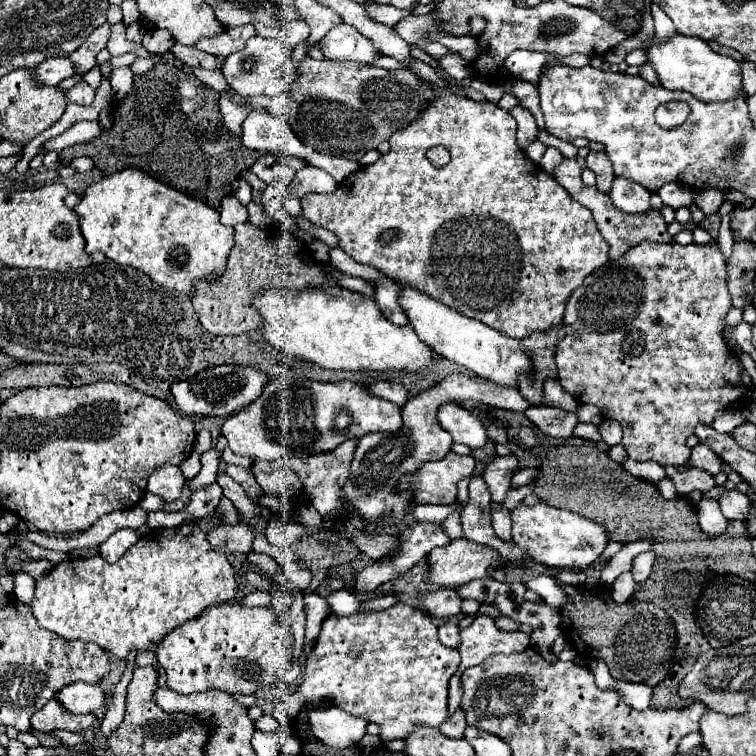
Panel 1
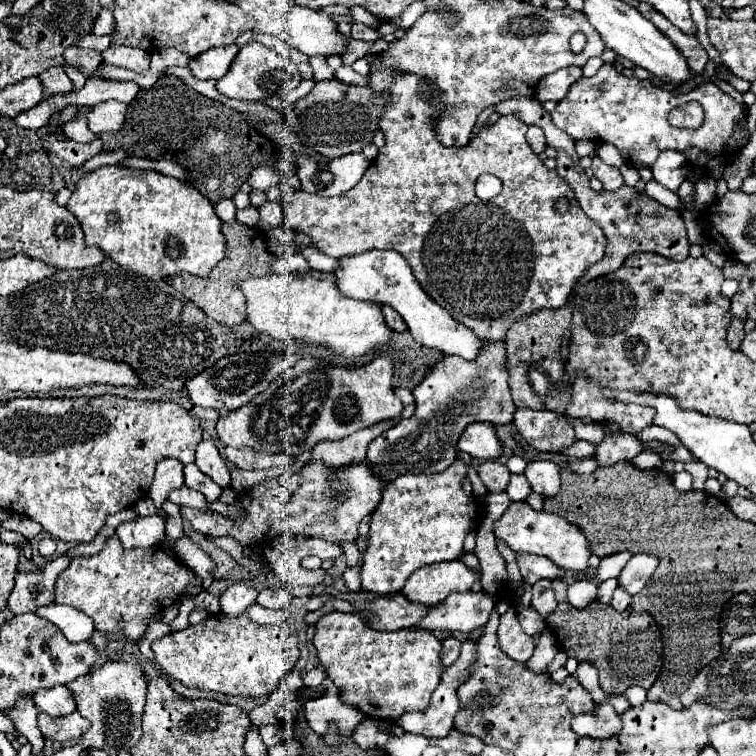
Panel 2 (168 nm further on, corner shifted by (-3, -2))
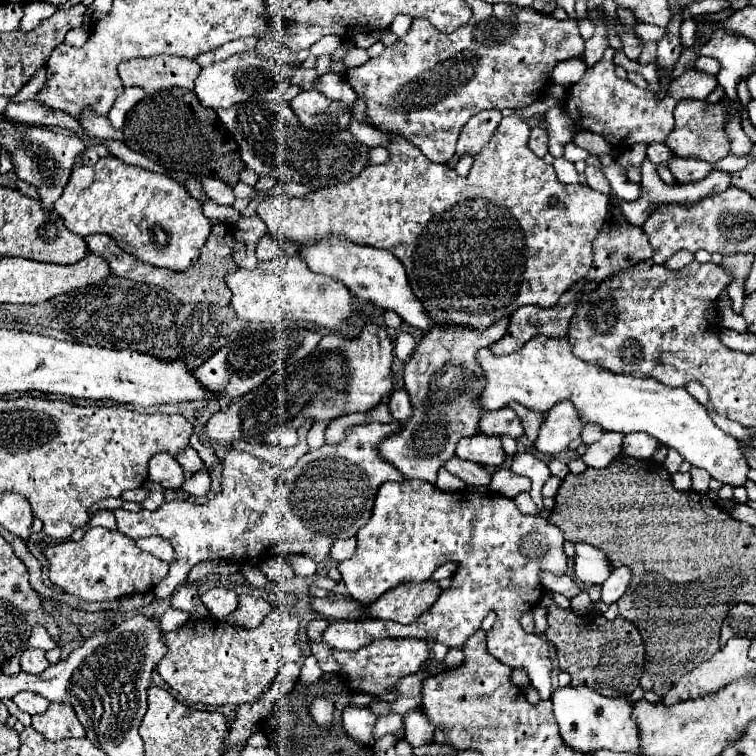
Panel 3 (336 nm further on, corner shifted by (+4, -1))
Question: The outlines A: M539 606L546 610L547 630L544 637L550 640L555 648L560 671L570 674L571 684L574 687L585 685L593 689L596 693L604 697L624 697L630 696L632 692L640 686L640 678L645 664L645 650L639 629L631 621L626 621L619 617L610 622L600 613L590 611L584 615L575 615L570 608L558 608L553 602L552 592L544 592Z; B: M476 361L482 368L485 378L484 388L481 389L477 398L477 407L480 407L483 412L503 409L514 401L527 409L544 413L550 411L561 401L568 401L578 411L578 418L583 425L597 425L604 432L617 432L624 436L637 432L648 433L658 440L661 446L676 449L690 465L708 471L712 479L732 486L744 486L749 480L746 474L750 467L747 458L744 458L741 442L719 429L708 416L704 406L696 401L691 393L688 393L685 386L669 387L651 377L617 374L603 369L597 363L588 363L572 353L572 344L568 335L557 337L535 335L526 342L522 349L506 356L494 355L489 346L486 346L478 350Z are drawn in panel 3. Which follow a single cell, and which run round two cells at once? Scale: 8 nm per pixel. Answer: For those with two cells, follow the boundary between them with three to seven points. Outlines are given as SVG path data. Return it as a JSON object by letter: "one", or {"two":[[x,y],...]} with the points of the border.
{"A":"one","B":"one"}

